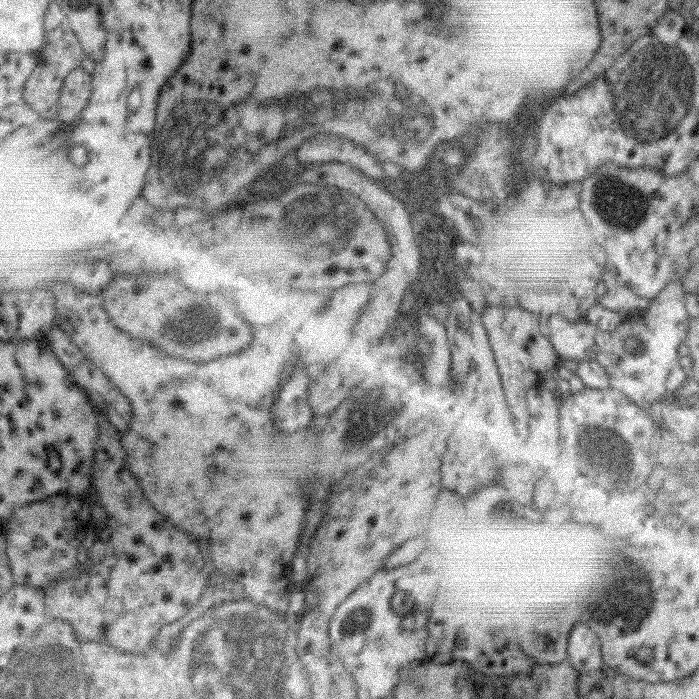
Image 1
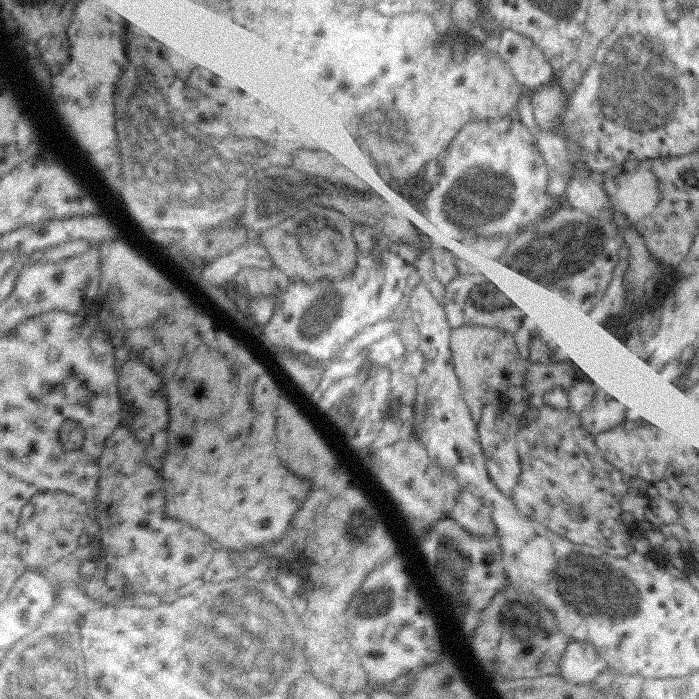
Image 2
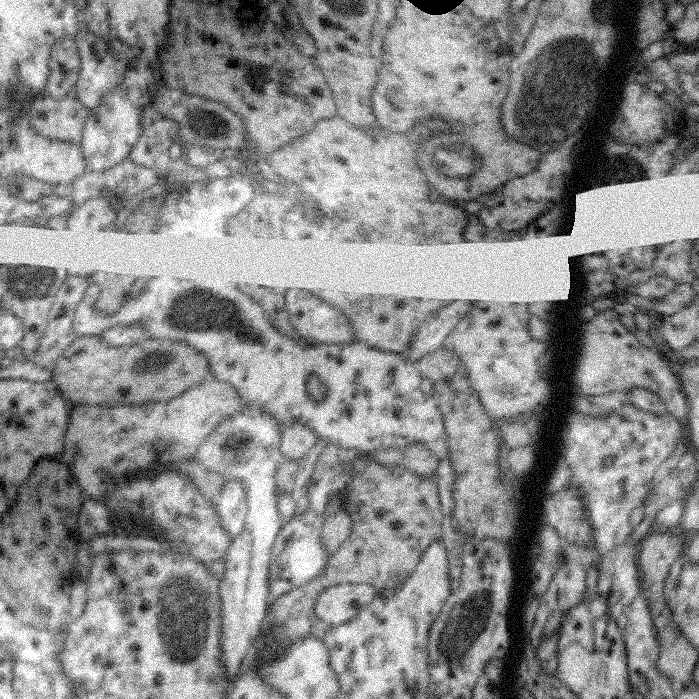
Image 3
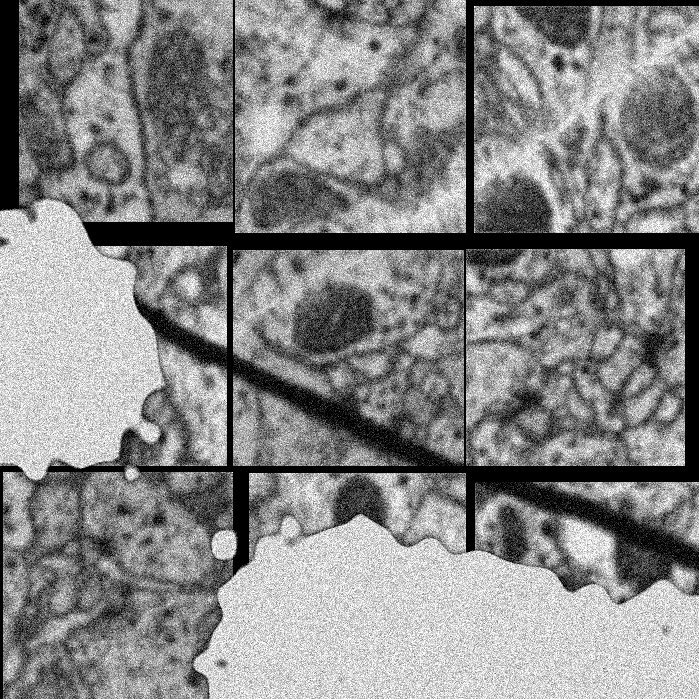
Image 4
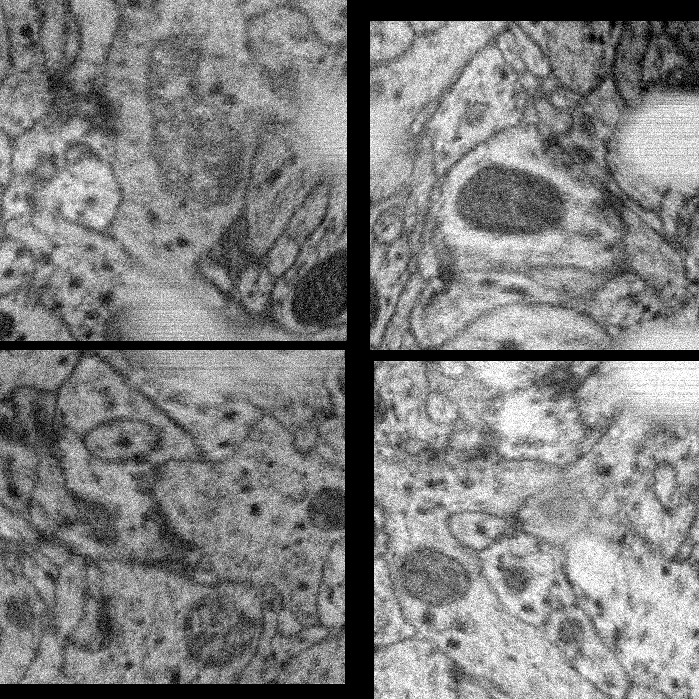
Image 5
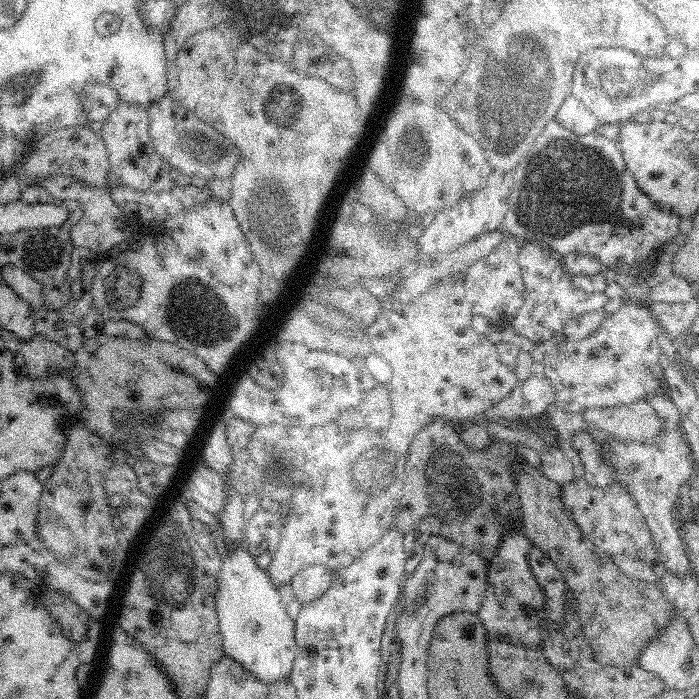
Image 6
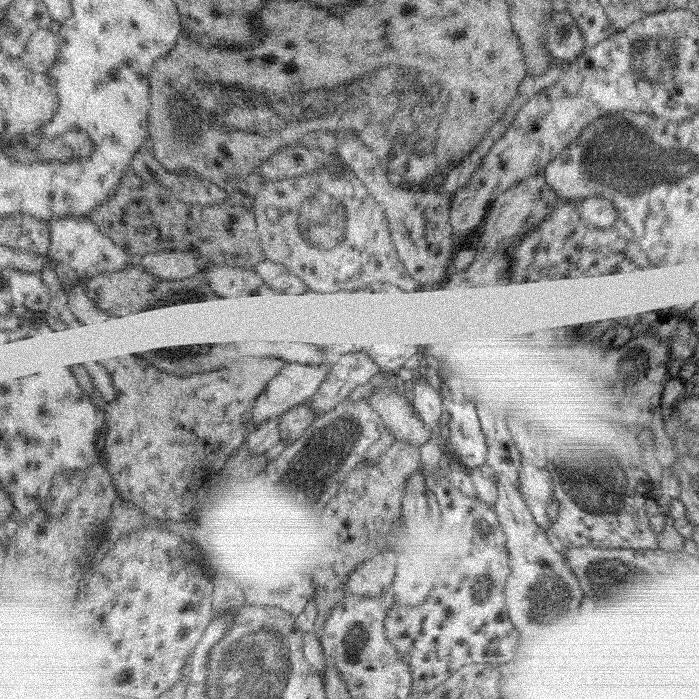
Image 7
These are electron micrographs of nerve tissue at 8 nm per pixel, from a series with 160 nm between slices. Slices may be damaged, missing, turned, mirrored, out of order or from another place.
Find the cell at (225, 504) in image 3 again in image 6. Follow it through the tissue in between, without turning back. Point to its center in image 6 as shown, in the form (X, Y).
(205, 483)

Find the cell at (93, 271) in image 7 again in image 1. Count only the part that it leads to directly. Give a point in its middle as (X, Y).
(96, 276)

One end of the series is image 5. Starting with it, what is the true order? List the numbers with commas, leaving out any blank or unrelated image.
5, 4, 2, 1, 7, 3, 6

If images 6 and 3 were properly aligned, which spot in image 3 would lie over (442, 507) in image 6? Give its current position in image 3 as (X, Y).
(478, 536)

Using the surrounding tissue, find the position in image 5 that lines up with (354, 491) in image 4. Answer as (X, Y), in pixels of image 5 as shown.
(323, 499)

